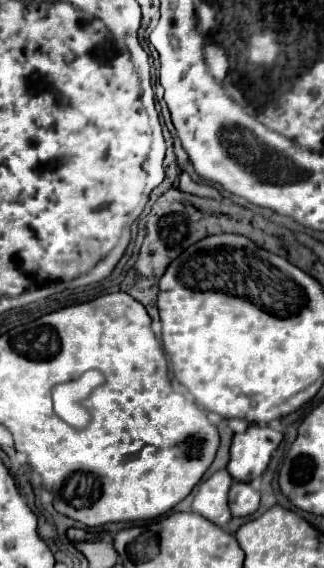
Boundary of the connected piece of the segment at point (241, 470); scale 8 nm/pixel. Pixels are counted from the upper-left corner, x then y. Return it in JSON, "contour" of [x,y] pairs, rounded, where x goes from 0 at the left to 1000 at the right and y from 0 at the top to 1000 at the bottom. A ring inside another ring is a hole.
{"contour":[[[769,754],[750,764],[725,764],[713,782],[713,810],[701,817],[713,842],[750,849],[781,849],[799,842],[867,775],[873,764],[836,754]]]}

